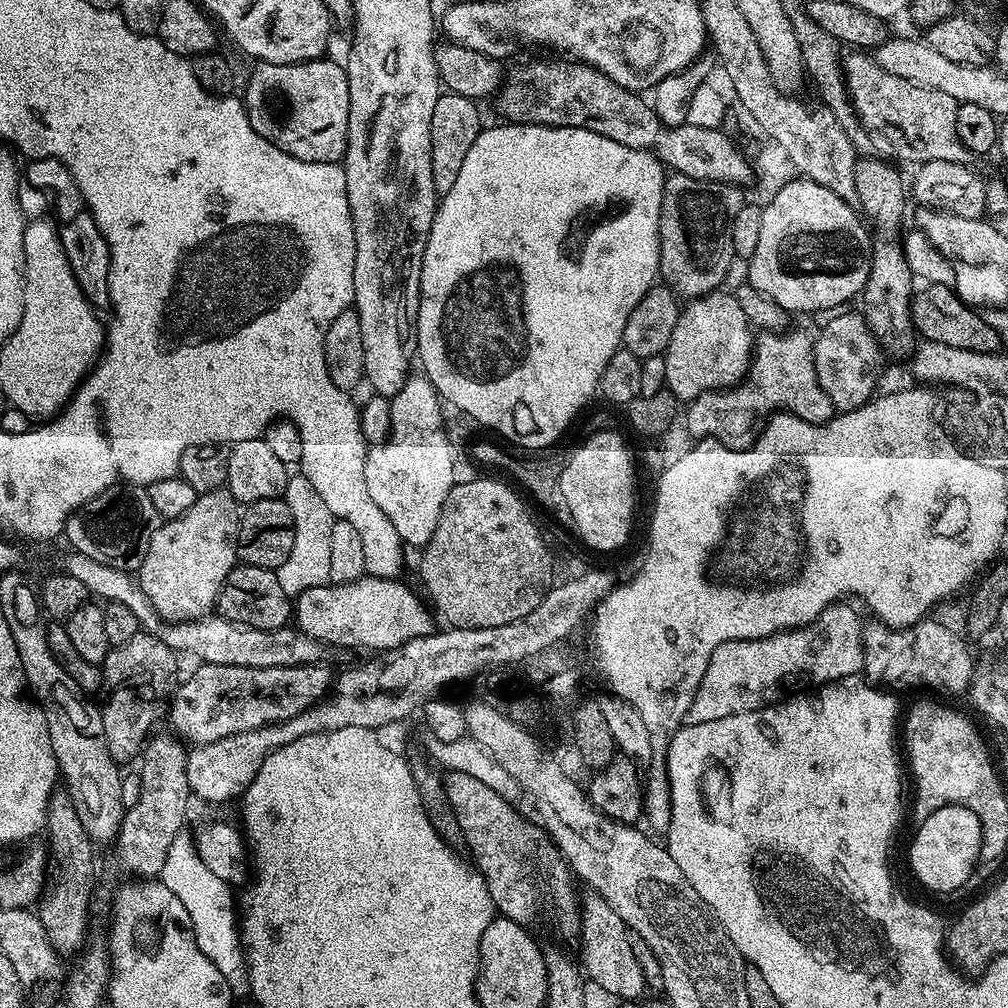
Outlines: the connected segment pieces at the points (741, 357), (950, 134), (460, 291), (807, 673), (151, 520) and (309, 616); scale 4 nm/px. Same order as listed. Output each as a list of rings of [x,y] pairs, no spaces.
[[[717,290],[689,299],[683,305],[678,322],[674,326],[674,334],[670,334],[668,349],[662,355],[666,362],[666,388],[676,395],[677,401],[691,402],[701,392],[733,387],[748,375],[748,367],[752,365],[754,328],[742,312],[735,294],[724,291]]]
[[[863,51],[849,53],[843,57],[842,65],[855,116],[870,133],[892,147],[897,161],[969,163],[970,154],[958,138],[957,100],[950,98],[950,94],[942,94],[942,90],[918,86],[906,78],[898,78],[898,74],[882,70],[876,59]]]
[[[500,122],[500,125],[498,125],[498,126],[497,126],[497,128],[488,128],[488,127],[485,127],[485,128],[484,128],[484,129],[483,129],[483,130],[481,130],[481,131],[480,131],[480,133],[479,133],[479,134],[478,134],[478,138],[474,138],[474,146],[470,146],[470,151],[469,151],[469,152],[467,152],[467,154],[466,154],[466,159],[465,159],[465,160],[464,160],[464,161],[462,161],[462,170],[461,170],[461,172],[460,172],[460,173],[458,173],[458,179],[457,179],[457,180],[455,180],[455,181],[454,181],[454,186],[450,186],[450,190],[449,190],[449,191],[448,191],[448,192],[445,192],[445,193],[443,193],[443,195],[441,195],[441,196],[440,196],[440,197],[439,197],[439,200],[438,200],[438,203],[437,203],[437,205],[436,205],[436,213],[435,213],[435,214],[434,214],[434,222],[433,222],[433,223],[432,223],[432,225],[431,225],[431,226],[430,226],[430,234],[429,234],[429,235],[428,235],[428,241],[427,241],[427,242],[426,242],[426,250],[425,250],[425,251],[424,251],[424,265],[423,265],[423,266],[421,266],[421,268],[420,268],[420,305],[419,305],[419,306],[418,306],[418,318],[417,318],[417,319],[416,319],[416,351],[417,351],[417,353],[418,353],[418,364],[421,364],[421,366],[422,366],[422,367],[424,367],[424,368],[421,368],[421,369],[422,369],[422,372],[423,372],[423,375],[425,375],[425,376],[427,376],[427,378],[428,378],[428,381],[430,381],[430,383],[432,383],[432,385],[433,385],[433,386],[435,386],[435,388],[436,388],[436,391],[437,391],[437,392],[439,392],[439,393],[440,393],[440,395],[441,395],[441,397],[443,397],[443,399],[444,399],[444,400],[445,400],[445,401],[447,401],[447,403],[448,403],[448,400],[449,400],[449,402],[450,402],[450,403],[452,403],[452,404],[453,404],[453,406],[454,406],[454,407],[456,407],[456,408],[457,408],[457,410],[458,410],[458,411],[460,411],[460,412],[465,412],[465,414],[466,414],[466,415],[468,415],[468,416],[469,416],[469,418],[470,418],[470,419],[472,419],[472,420],[477,420],[477,422],[478,422],[478,423],[480,423],[480,424],[485,424],[485,426],[486,426],[486,427],[488,427],[488,428],[493,428],[493,430],[494,430],[494,431],[496,431],[496,432],[497,432],[497,434],[498,434],[498,435],[500,435],[500,436],[505,436],[505,438],[506,438],[506,439],[508,439],[508,440],[509,440],[509,442],[510,442],[510,443],[512,443],[512,444],[517,444],[517,446],[518,446],[518,447],[520,447],[520,448],[544,448],[544,447],[546,447],[546,446],[547,446],[547,444],[552,444],[552,443],[554,443],[554,442],[555,442],[555,440],[556,440],[556,439],[558,439],[558,438],[559,438],[559,436],[560,436],[560,435],[562,435],[562,434],[563,434],[563,432],[564,432],[564,431],[566,431],[566,430],[567,430],[567,428],[568,428],[568,423],[570,423],[570,422],[571,422],[571,420],[572,420],[572,419],[574,419],[574,418],[575,418],[575,416],[576,416],[576,415],[578,415],[578,414],[579,414],[579,412],[580,412],[580,407],[582,407],[582,406],[583,406],[583,404],[584,404],[584,403],[586,403],[586,402],[587,402],[587,400],[588,400],[588,399],[590,399],[590,398],[591,398],[591,396],[592,396],[592,395],[593,395],[593,396],[594,396],[594,397],[595,397],[595,396],[596,396],[596,395],[597,395],[597,392],[598,392],[598,389],[599,389],[599,386],[600,386],[600,375],[601,375],[601,374],[602,374],[602,370],[606,370],[606,362],[610,362],[610,358],[611,358],[611,357],[612,357],[612,355],[613,355],[613,354],[615,354],[615,353],[616,353],[616,349],[617,349],[617,348],[619,348],[619,347],[621,347],[621,344],[622,344],[622,341],[623,341],[623,338],[624,338],[624,327],[625,327],[625,326],[626,326],[626,318],[630,318],[630,310],[634,310],[634,306],[638,306],[638,302],[642,302],[642,298],[643,298],[643,297],[644,297],[644,295],[646,295],[646,294],[647,294],[647,293],[648,293],[648,292],[649,292],[649,290],[651,290],[651,289],[652,289],[652,287],[653,287],[653,286],[654,286],[654,285],[655,285],[655,284],[656,284],[656,283],[657,283],[657,280],[658,280],[658,277],[659,277],[659,275],[660,275],[660,207],[661,207],[661,206],[662,206],[662,194],[663,194],[663,193],[664,193],[664,182],[665,182],[665,179],[666,179],[666,168],[665,168],[665,165],[663,165],[663,164],[661,164],[661,163],[660,163],[660,160],[659,160],[659,159],[658,159],[658,157],[657,157],[657,156],[653,156],[653,155],[652,155],[652,153],[651,153],[651,151],[649,151],[649,149],[646,149],[646,148],[631,148],[631,147],[630,147],[630,146],[622,146],[622,142],[614,142],[614,138],[602,138],[602,134],[594,134],[594,133],[593,133],[593,132],[591,132],[591,131],[590,131],[590,130],[586,130],[586,129],[585,129],[585,128],[547,128],[547,127],[546,127],[546,126],[542,126],[542,125],[541,125],[541,124],[509,124],[509,123],[507,123],[507,122]]]
[[[851,603],[832,604],[822,610],[819,620],[813,620],[799,628],[790,628],[787,632],[778,632],[775,636],[761,640],[735,640],[718,646],[718,650],[714,650],[714,654],[708,659],[706,674],[698,686],[694,702],[688,706],[687,723],[715,722],[717,718],[730,718],[730,714],[754,712],[757,708],[777,703],[785,695],[783,692],[787,688],[804,690],[809,686],[844,680],[847,676],[860,676],[864,666],[864,630],[859,614],[848,604]]]
[[[121,482],[102,490],[102,494],[77,510],[64,523],[62,536],[73,544],[71,547],[75,551],[86,554],[86,558],[132,574],[142,566],[150,550],[150,538],[154,538],[161,523],[158,510],[154,510],[150,502],[147,487]]]
[[[365,574],[348,584],[329,582],[314,586],[295,597],[295,627],[325,646],[373,648],[371,651],[376,654],[391,652],[419,636],[429,636],[434,630],[429,605],[400,582]]]

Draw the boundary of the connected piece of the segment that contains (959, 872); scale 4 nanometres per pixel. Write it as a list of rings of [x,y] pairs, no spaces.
[[[947,804],[936,808],[919,821],[920,829],[912,836],[908,864],[916,880],[932,892],[956,892],[972,876],[972,867],[980,860],[982,826],[978,814],[966,806]]]

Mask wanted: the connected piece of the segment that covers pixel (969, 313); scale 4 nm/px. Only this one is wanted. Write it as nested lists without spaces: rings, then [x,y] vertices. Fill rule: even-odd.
[[[929,284],[921,287],[912,298],[912,327],[930,342],[942,342],[942,346],[954,346],[958,350],[975,352],[1000,352],[1000,336],[992,324],[979,316],[973,305],[965,304],[946,284]]]

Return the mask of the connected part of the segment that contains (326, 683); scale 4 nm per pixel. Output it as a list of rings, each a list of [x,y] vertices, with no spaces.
[[[321,662],[319,664],[299,664],[298,666],[274,666],[273,668],[251,668],[250,666],[218,666],[217,664],[205,664],[201,663],[200,668],[196,668],[192,672],[192,677],[188,681],[181,683],[177,687],[176,691],[172,694],[172,699],[168,705],[166,713],[166,724],[168,724],[173,733],[181,741],[187,742],[189,745],[195,746],[198,744],[209,744],[210,742],[218,742],[218,738],[226,738],[227,736],[233,736],[234,734],[242,734],[243,732],[249,732],[250,730],[258,730],[259,728],[265,728],[271,724],[281,724],[286,722],[290,718],[294,718],[298,714],[302,714],[306,709],[312,708],[316,704],[319,704],[321,700],[325,699],[329,695],[330,689],[334,683],[334,672],[331,672],[327,668],[327,663]]]

